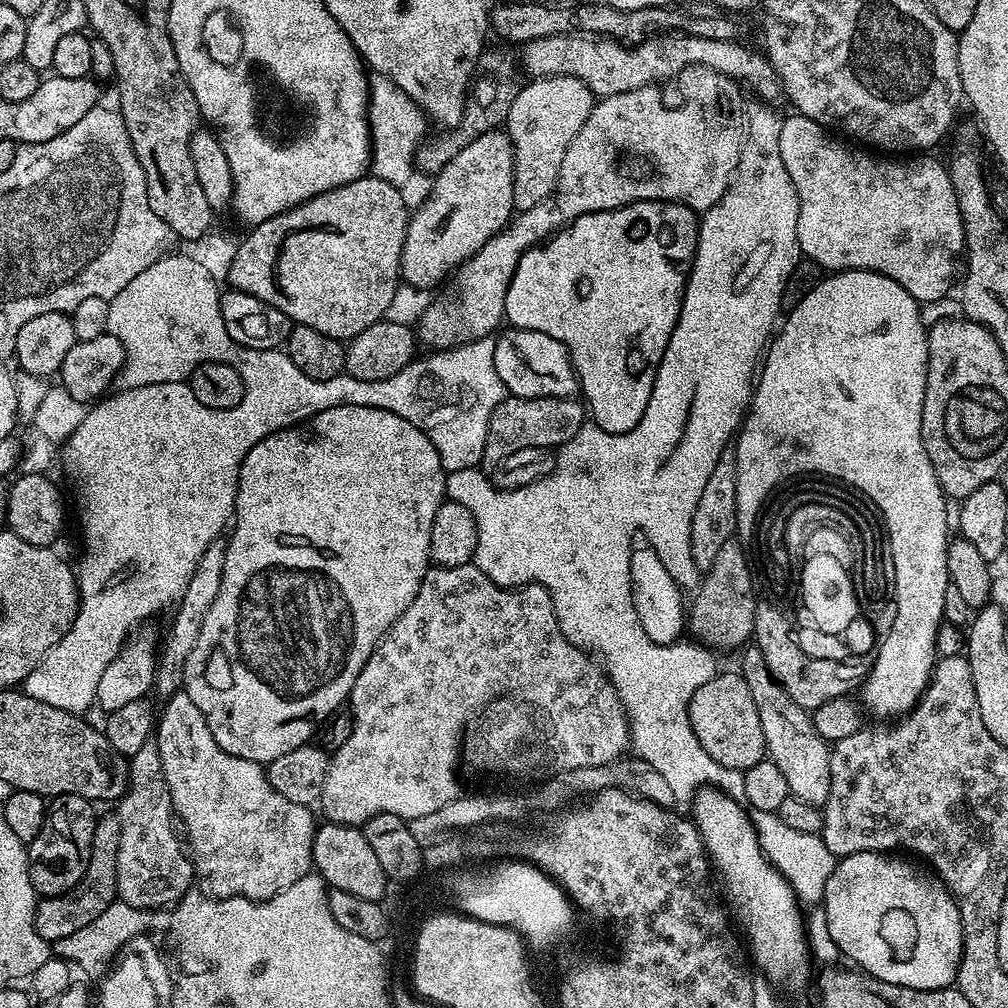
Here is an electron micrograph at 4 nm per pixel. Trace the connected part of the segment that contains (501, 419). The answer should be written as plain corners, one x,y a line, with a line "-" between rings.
509,395
496,407
488,423
483,463
499,466
510,454
527,448
559,449
561,444
570,442
570,438
574,438
574,434
578,434
585,423
586,408
579,399
567,396
522,398

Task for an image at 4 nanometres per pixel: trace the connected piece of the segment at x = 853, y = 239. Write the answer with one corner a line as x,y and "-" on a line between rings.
791,115
781,119
782,134
778,134
778,148
800,203
796,223
799,251
829,273
863,270
882,274
898,282
898,286
902,286
906,294
913,296
921,305
947,297
953,291
956,263
959,260
961,263
966,252
964,223
958,194
954,194
951,171
945,165
943,168
932,154
908,154
903,158
873,154
837,138
810,118

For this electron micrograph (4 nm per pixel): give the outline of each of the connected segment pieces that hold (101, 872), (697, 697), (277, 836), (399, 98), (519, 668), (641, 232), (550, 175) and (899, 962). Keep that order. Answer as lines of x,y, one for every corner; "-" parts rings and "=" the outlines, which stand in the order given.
101,815
96,822
96,833
92,843
90,862
86,866
86,874
61,896
43,897
36,905
36,929
44,940
55,942
76,930
94,922
102,910
106,910
117,899
116,894
116,859
118,858
118,842
120,841
120,817
=
721,671
710,678
706,686
700,686
688,704
688,717
706,754
710,754
710,758
714,758
714,762
718,762
723,768
743,770
765,759
766,749
762,721
758,719
758,706
754,706
750,686
746,686
739,671
=
175,692
167,697
165,704
168,705
161,716
159,713
154,728
154,743
162,758
172,807
182,825
195,875
204,879
203,887
219,897
245,896
251,900
269,900
286,890
286,886
294,886
298,878
309,875
313,871
312,843
318,827
318,820
312,817
313,809
284,798
268,781
265,765
226,754
226,750
214,742
214,734
210,734
202,710
194,706
187,692
=
373,75
367,81
367,98
371,175
404,186
414,173
416,148
426,136
426,117
389,76
=
472,562
453,568
429,567
423,582
420,583
414,602
410,602
410,606
406,606
404,613
389,626
354,682
352,692
347,698
347,703
352,704
352,708
350,707
350,715
353,719
352,729
346,742
331,753
324,784
320,788
319,807
324,807
324,812
328,815
325,817
331,823
353,826
363,826
374,814
398,814
398,818
409,822
422,815
433,813
434,810
438,810
439,807
445,806
446,803
461,795
462,789
456,785
456,764
458,765
460,751
458,734
460,727
477,712
476,704
480,704
480,684
490,682
512,684
512,680
520,680
520,684
524,684
524,680
532,680
532,676
544,676
548,668
552,668
552,672
564,672
564,668
592,668
595,662
596,660
589,653
574,646
564,637
556,621
554,602
540,584
526,584
523,588
517,589
500,588
494,582
490,582
490,578
486,578
486,574
482,574
482,570
=
643,200
621,208
611,208
605,212
591,212
585,216
579,216
571,224
561,228
559,232
549,236
547,240
537,244
526,254
522,254
512,275
512,281
506,290
504,314
507,323
514,328
534,330
538,334
550,334
550,338
566,346
568,355
572,357
572,369
576,371
576,382
582,393
583,403
590,413
591,423
596,424
602,430
629,432
642,418
650,402
650,394
654,386
656,371
662,362
662,354
666,354
670,334
674,334
674,326
680,317
680,307
684,301
684,287
688,284
688,274
692,260
696,257
696,243
699,237
700,220
691,208
684,204
669,204
666,200
=
542,76
539,78
532,78
527,81
528,85
521,87
517,91
514,98
514,106
510,106
510,114
506,121
506,131
508,137
512,139
512,149
514,150
514,202
516,203
515,211
517,213
530,210
534,206
538,206
542,201
549,199
552,193
556,191
556,183
558,182
558,174
562,170
562,158
566,158
566,150
570,146
570,142
574,138
574,134
578,134
578,130
582,130
582,126
586,122
586,118
590,118
592,113
592,106
594,103
594,97
581,80
574,78
573,76
=
859,852
837,859
822,901
830,937
837,944
841,957
849,956
859,971
882,982
910,986
914,990
947,988
955,981
956,971
960,969
964,945
956,900
939,875
923,872
918,865
896,856
899,855

